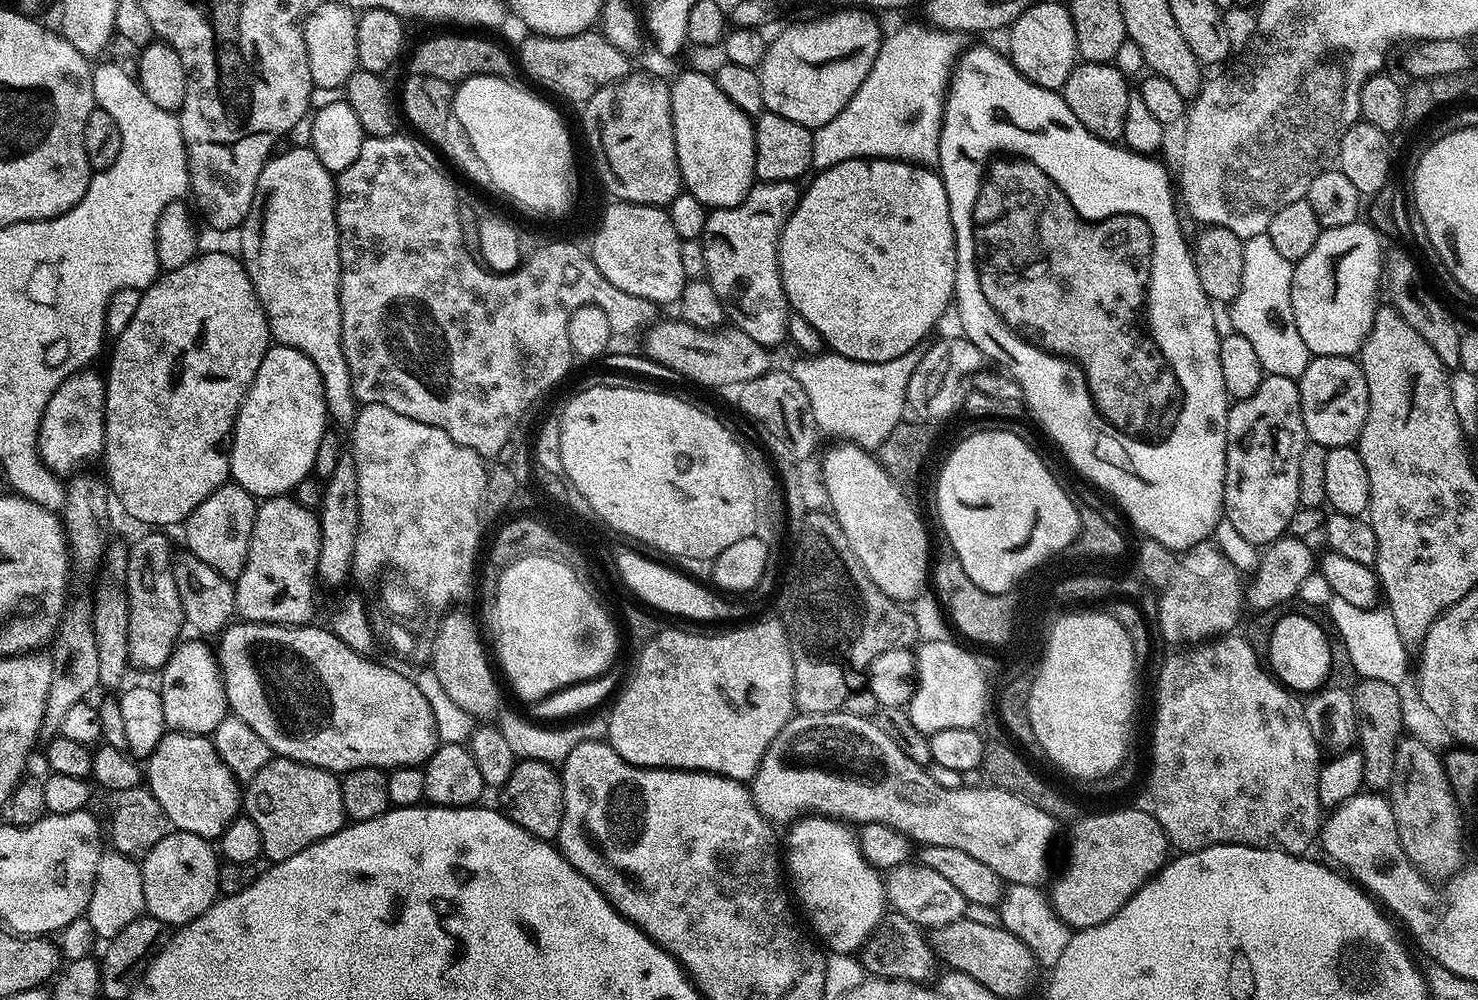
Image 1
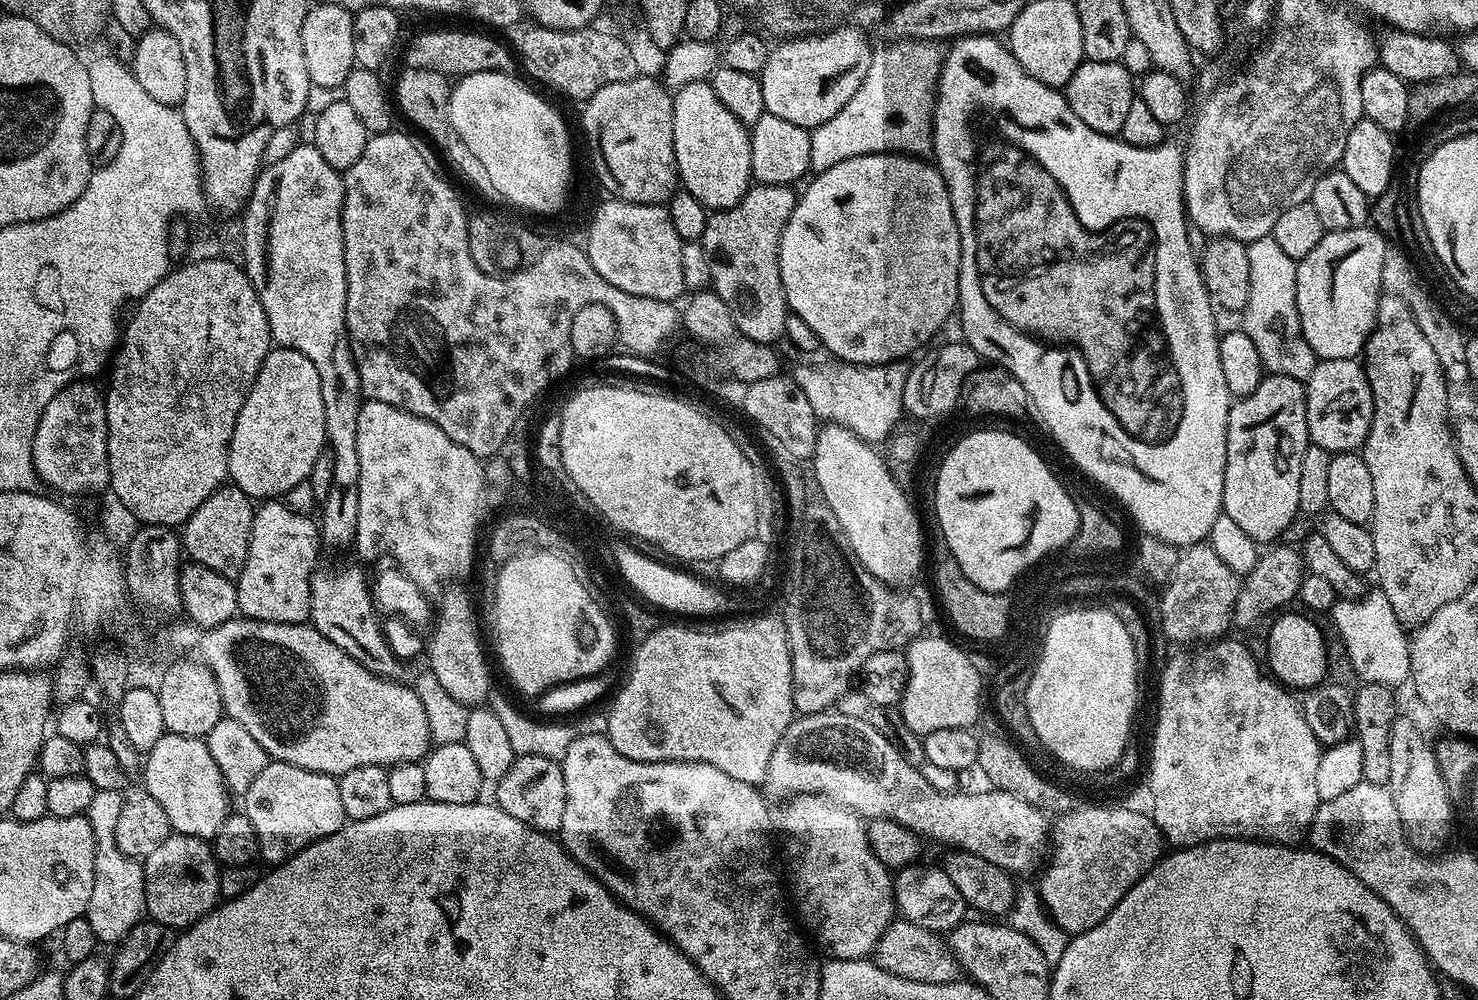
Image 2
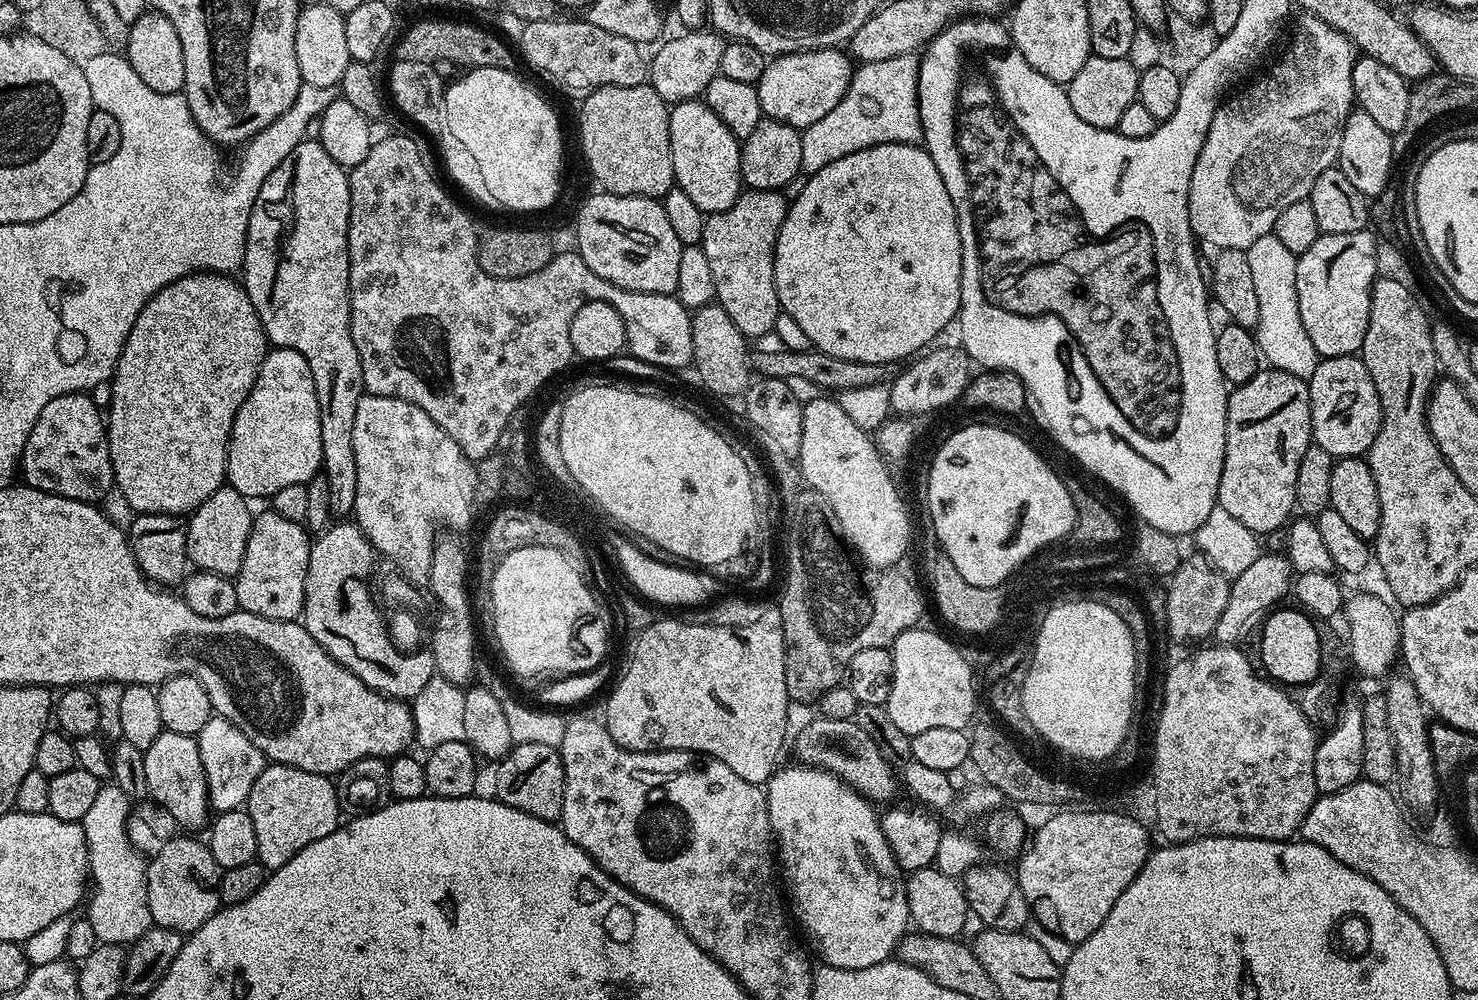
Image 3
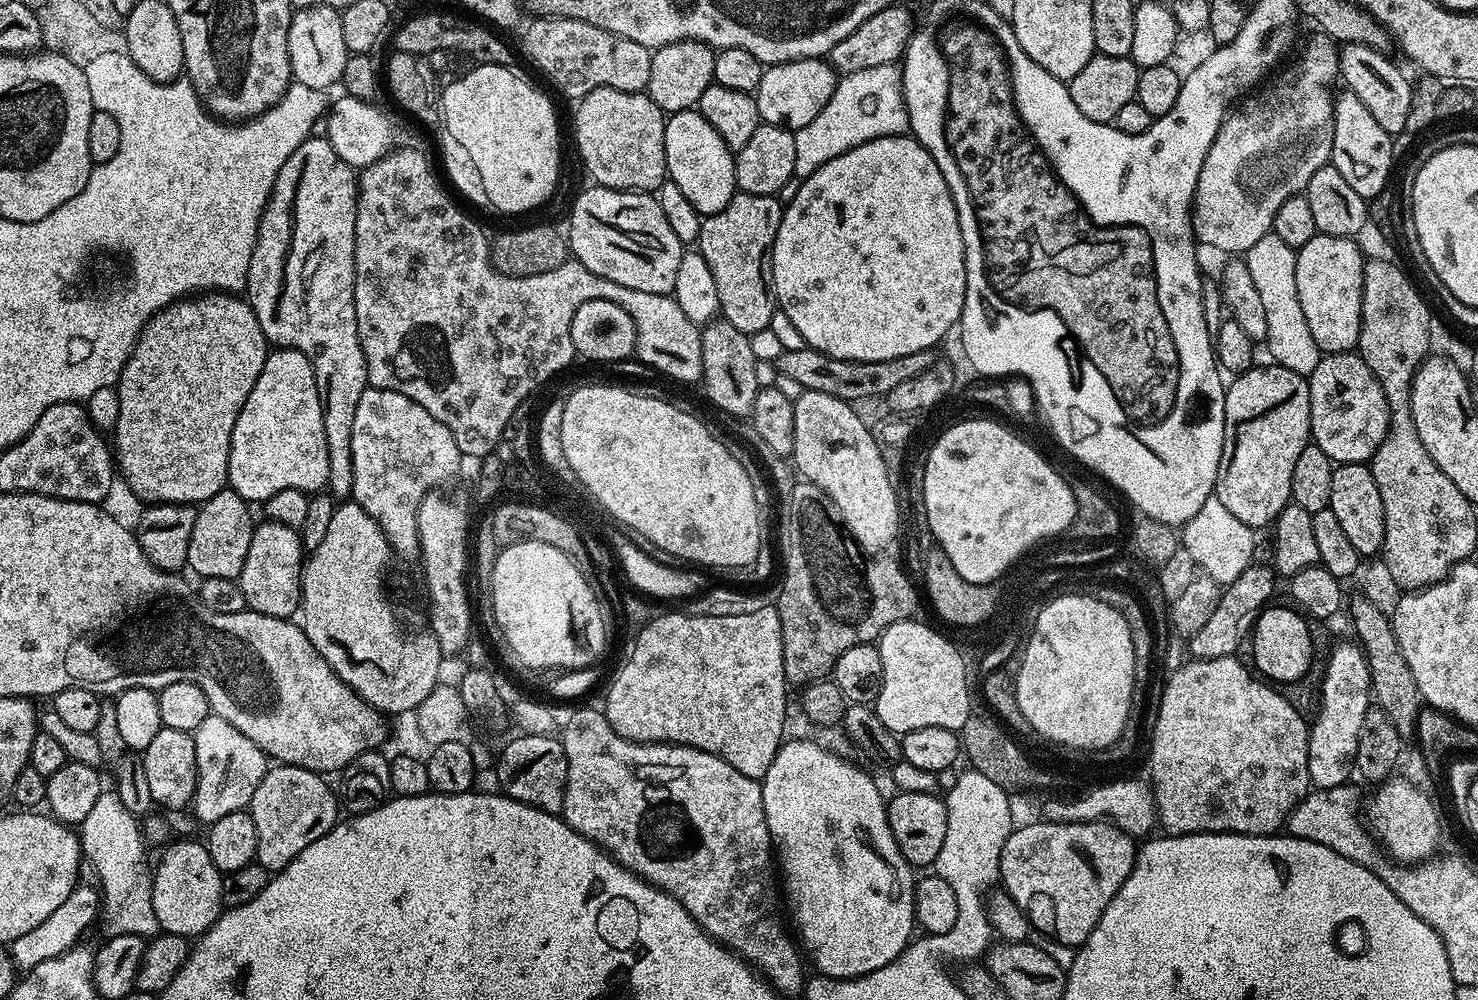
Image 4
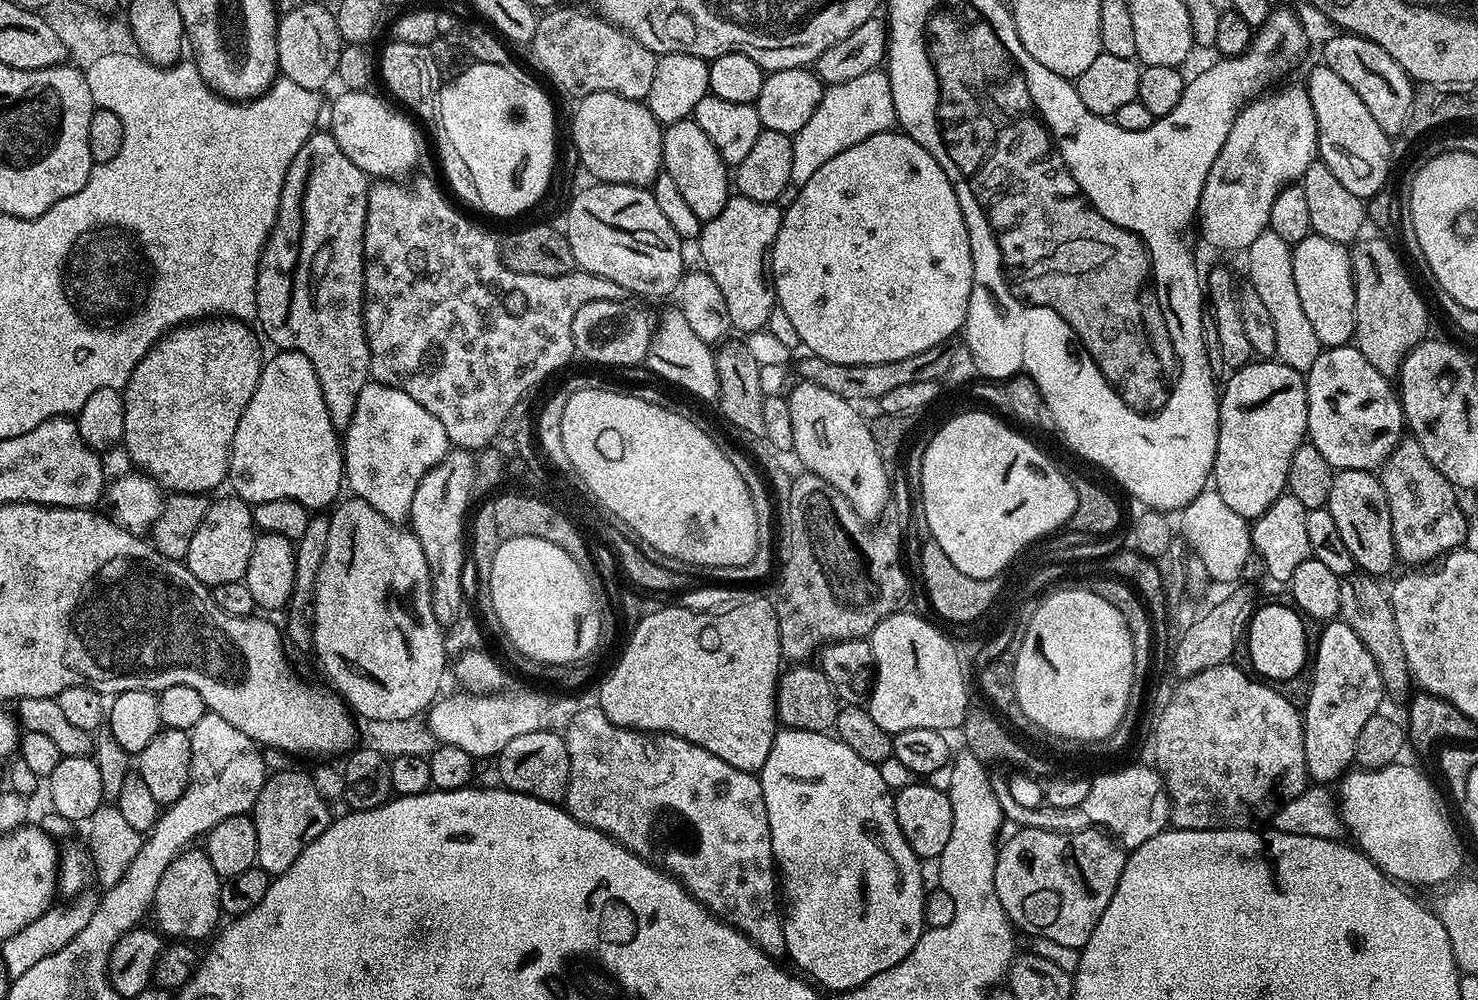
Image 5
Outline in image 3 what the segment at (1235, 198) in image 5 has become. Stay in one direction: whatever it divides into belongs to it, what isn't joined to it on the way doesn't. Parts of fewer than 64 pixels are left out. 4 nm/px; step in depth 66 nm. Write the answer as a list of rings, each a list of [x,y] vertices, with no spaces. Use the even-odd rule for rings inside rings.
[[[1300,14],[1300,17],[1296,20],[1296,25],[1292,28],[1292,45],[1285,50],[1284,57],[1269,70],[1268,76],[1254,81],[1245,92],[1240,92],[1237,96],[1229,95],[1221,103],[1210,122],[1210,130],[1204,136],[1202,150],[1198,154],[1198,162],[1194,162],[1194,174],[1190,178],[1188,217],[1190,218],[1193,237],[1197,241],[1203,242],[1205,240],[1206,243],[1213,244],[1216,250],[1225,248],[1247,250],[1254,242],[1258,242],[1258,238],[1271,233],[1274,222],[1278,222],[1278,214],[1282,214],[1282,210],[1286,210],[1286,206],[1294,206],[1294,202],[1308,198],[1308,195],[1312,193],[1314,182],[1318,182],[1318,174],[1322,174],[1339,161],[1344,123],[1349,114],[1354,110],[1352,71],[1357,59],[1358,49],[1356,45],[1342,33],[1334,30],[1329,24],[1322,22],[1316,16]]]

